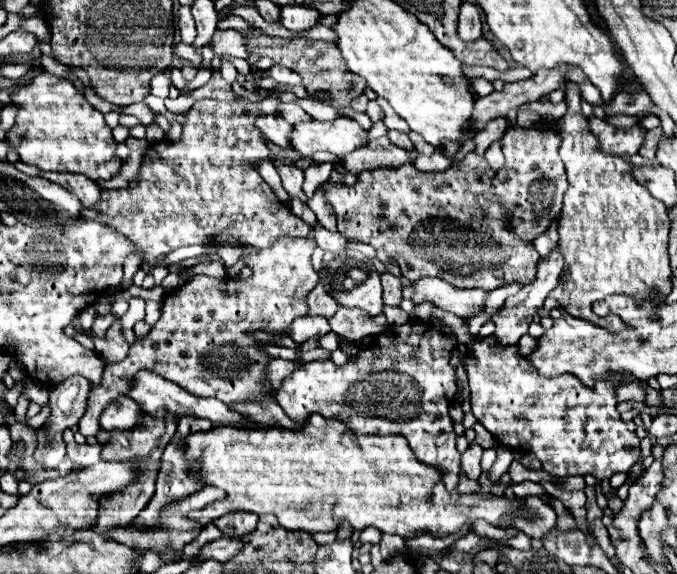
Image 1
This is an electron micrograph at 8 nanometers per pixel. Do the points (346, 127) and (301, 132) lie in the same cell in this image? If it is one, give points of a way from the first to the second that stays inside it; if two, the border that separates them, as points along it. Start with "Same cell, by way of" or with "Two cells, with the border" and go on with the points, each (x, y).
Same cell, by way of (324, 138)

